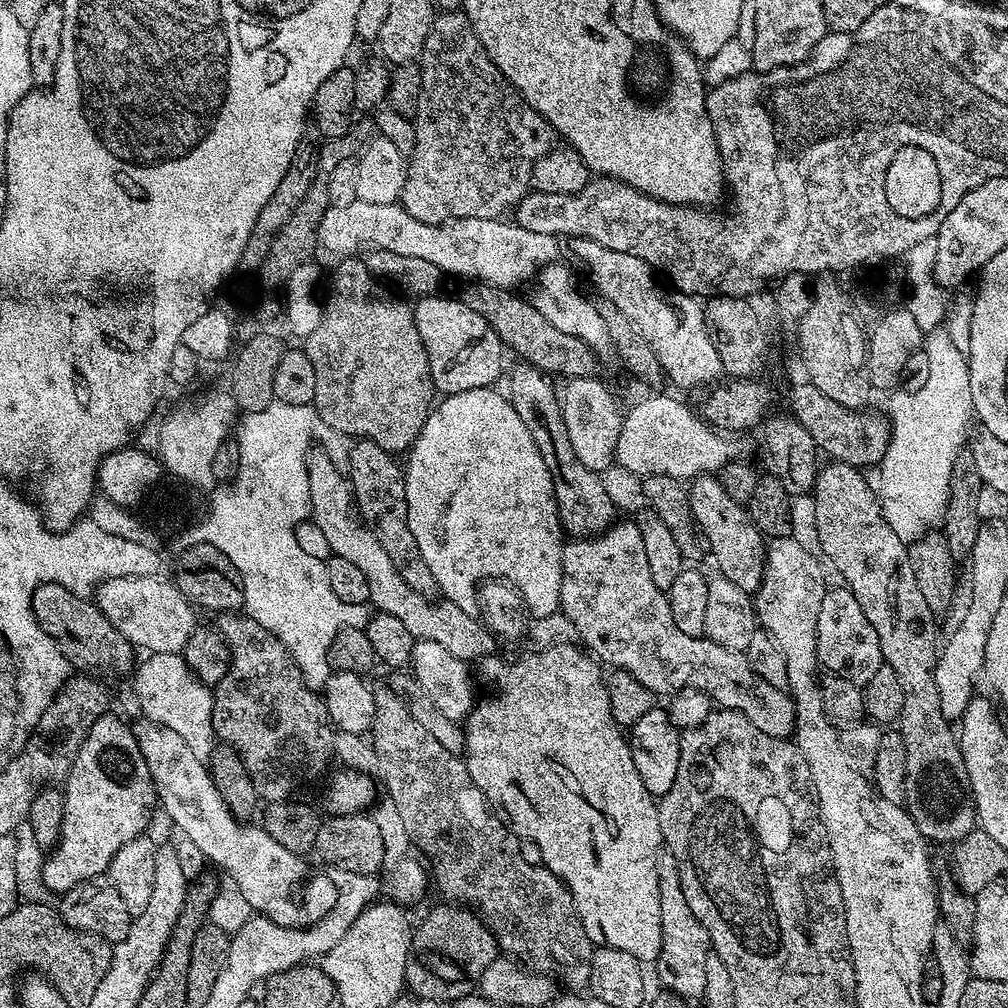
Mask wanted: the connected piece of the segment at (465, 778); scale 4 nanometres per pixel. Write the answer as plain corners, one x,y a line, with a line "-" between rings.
381,686
373,692
371,689
370,700
370,743
377,755
375,775
380,784
384,783
384,792
393,800
409,832
411,843
432,859
430,872
434,884
436,882
440,887
439,891
444,896
453,893
477,900
484,907
492,925
495,925
495,937
498,938
501,953
520,962
529,960
533,965
528,964
537,973
557,972
572,987
569,989
587,989
594,945
578,918
578,910
568,887
551,870
536,862
531,864
520,853
520,837
506,826
503,819
494,815
482,790
474,786
463,759
457,753
446,750
442,742
436,741
424,727
418,726
414,714
410,714
391,688

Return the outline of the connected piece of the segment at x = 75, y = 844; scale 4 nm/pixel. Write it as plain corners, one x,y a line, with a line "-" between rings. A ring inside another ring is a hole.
112,714
98,718
90,727
88,737
82,742
73,760
69,776
62,784
62,791
64,817
60,843
51,849
49,856
52,857
44,864
44,884
50,891
56,892
55,894
69,892
74,886
103,877
114,854
118,854
118,850
122,850
126,842
145,835
147,828
144,827
152,816
152,807
155,809
158,801
150,766
146,766
146,758
142,758
142,750
138,750
138,742
132,733
132,724
119,720

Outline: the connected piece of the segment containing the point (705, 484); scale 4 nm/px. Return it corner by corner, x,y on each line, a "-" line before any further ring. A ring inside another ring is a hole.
715,475
697,476
688,488
689,504
695,526
708,539
708,548
716,559
719,575
724,576
734,586
739,586
750,594
755,594
762,586
764,577
764,553
766,551
766,537
754,526
748,516
745,505
734,502
730,494
722,486
722,482

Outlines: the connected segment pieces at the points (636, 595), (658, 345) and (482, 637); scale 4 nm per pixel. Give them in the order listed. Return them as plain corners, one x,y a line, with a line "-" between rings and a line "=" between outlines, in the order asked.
632,518
622,520
613,523
599,536
572,538
564,545
560,612
576,627
579,643
601,665
612,664
608,666
634,674
634,678
654,694
660,694
667,688
696,689
705,692
720,708
729,708
750,718
762,734
791,737
796,726
796,703
792,697
785,689
770,686
770,682
763,680
750,666
745,653
731,652
707,638
682,634
682,630
674,626
665,589
654,586
654,578
650,578
646,549
642,546
642,534
636,521
=
583,238
573,239
571,244
573,254
588,267
592,288
610,298
629,316
650,350
657,355
668,380
672,379
680,388
696,388
699,384
715,385
725,375
722,358
718,358
718,350
714,350
708,323
704,321
704,304
697,297
664,289
656,281
658,276
653,268
642,262
642,258
634,258
634,254
622,254
=
313,451
307,457
308,485
310,486
308,507
311,523
316,524
318,530
322,530
326,542
330,542
333,556
346,558
353,566
358,566
358,570
362,570
362,575
370,586
371,607
398,618
415,641
438,642
438,646
450,650
450,654
459,660
479,662
484,657
493,655
497,651
498,640
485,626
483,620
475,620
472,614
443,598
437,599
437,604
431,604
433,601
429,597
422,595
418,590
410,590
410,586
406,586
406,578
398,574
394,562
390,562
390,554
382,550
382,542
374,538
367,524
360,519
354,507
352,489
345,473
336,472
330,457
315,452

